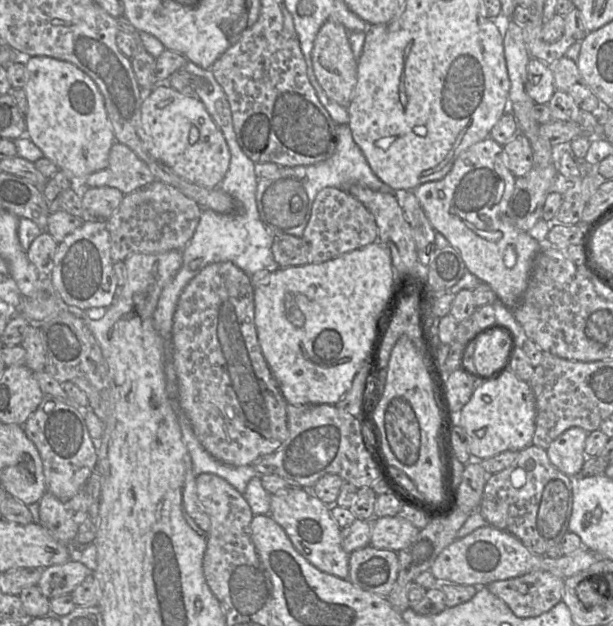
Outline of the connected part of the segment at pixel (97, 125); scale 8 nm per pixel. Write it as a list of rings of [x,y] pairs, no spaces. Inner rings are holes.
[[[47,56],[26,57],[25,68],[27,82],[22,89],[28,105],[25,115],[27,138],[42,151],[43,157],[71,178],[72,186],[77,186],[88,175],[107,168],[115,136],[107,117],[103,96],[94,81],[74,64]]]

